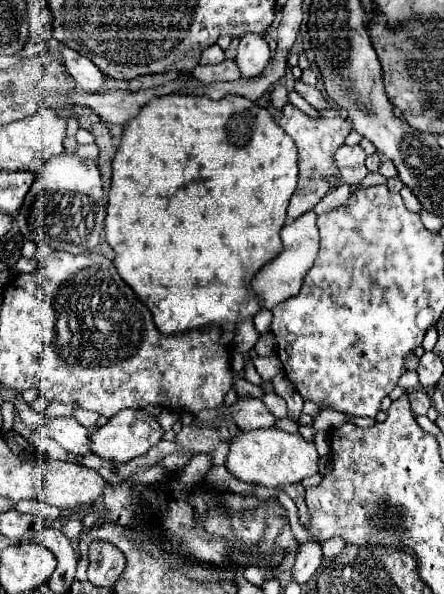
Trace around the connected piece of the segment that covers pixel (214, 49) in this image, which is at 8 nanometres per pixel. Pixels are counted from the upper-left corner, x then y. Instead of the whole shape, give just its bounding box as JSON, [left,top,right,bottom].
[199,44,223,64]

